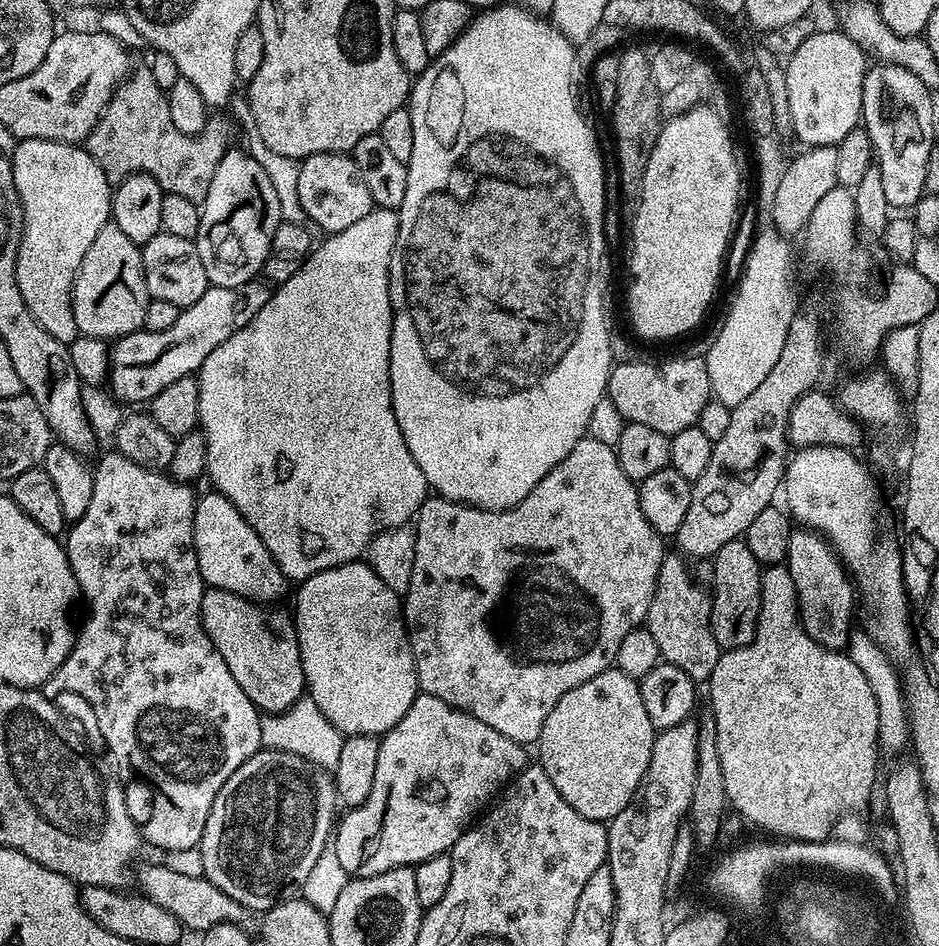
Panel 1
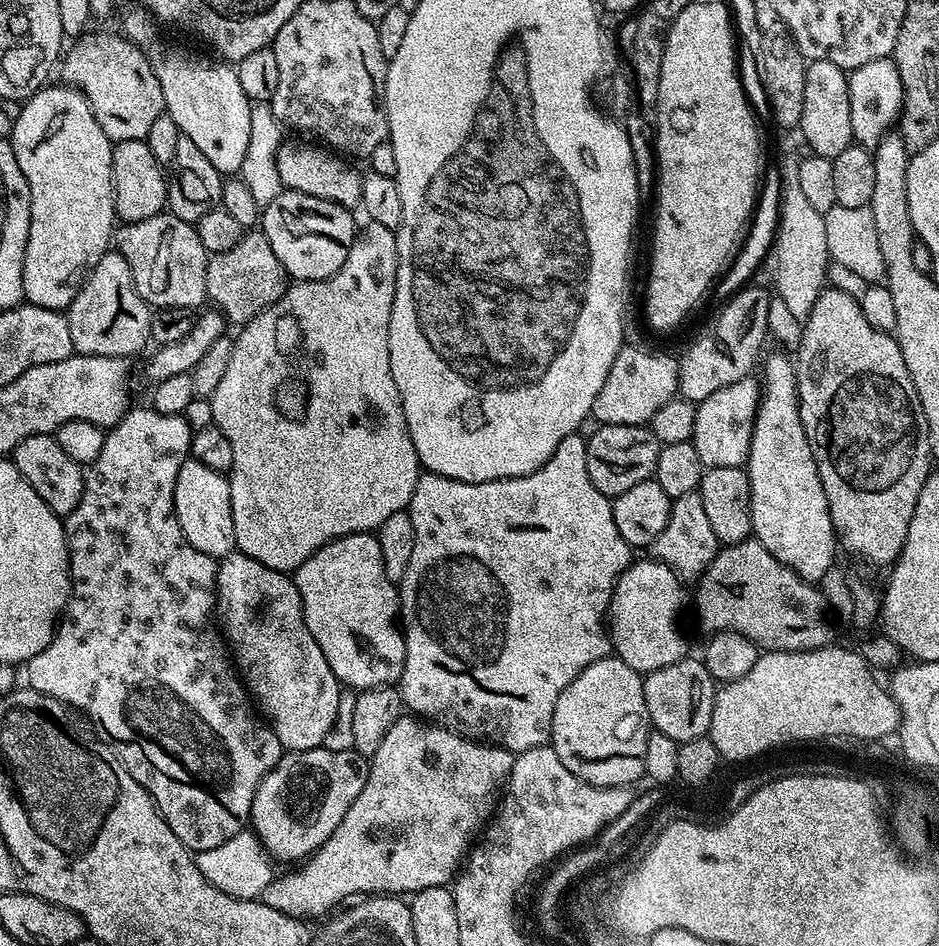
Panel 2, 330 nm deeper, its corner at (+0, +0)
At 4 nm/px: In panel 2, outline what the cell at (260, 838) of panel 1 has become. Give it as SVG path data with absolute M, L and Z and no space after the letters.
M323 746L305 752L285 751L280 761L262 778L254 794L250 817L251 831L255 832L269 857L277 861L278 859L303 861L316 849L321 848L330 838L330 834L334 834L338 822L342 822L354 798L362 794L362 786L367 777L365 757L357 756L355 751L331 752L329 748Z

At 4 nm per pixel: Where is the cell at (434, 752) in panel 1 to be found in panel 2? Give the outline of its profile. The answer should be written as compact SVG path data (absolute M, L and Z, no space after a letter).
M412 714L401 715L400 720L394 722L394 726L390 726L390 730L386 732L386 738L382 738L382 746L378 746L378 750L370 757L370 763L366 768L368 777L362 786L362 794L358 794L358 798L354 798L354 802L346 810L342 822L338 822L334 834L330 834L327 842L321 848L316 849L300 866L302 867L300 871L286 876L277 875L266 886L262 897L263 904L274 906L274 910L278 910L287 916L309 918L308 916L320 916L323 912L329 911L328 913L331 913L333 911L331 908L335 904L341 903L340 905L343 905L361 894L404 894L400 892L415 894L426 890L430 886L451 885L454 877L461 871L474 841L481 835L482 829L493 819L494 813L497 811L498 797L501 795L502 789L507 785L513 759L513 753L506 751L504 748L469 740L467 736L460 736L457 732L449 732L448 729L440 727L435 722L425 722Z

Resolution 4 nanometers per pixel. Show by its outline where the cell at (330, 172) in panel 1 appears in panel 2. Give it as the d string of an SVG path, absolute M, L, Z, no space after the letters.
M282 190L274 202L263 205L262 212L264 237L293 281L325 280L342 270L342 262L346 262L346 254L358 235L358 223L349 209L326 198Z

